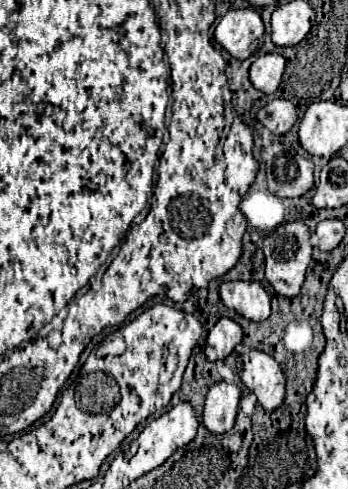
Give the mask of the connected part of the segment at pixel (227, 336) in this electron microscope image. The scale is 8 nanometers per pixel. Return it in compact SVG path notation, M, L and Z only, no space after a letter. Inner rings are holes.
M220 318L208 332L204 354L210 362L218 362L228 358L240 342L242 342L242 328L230 318Z

